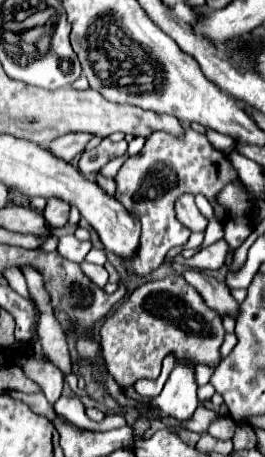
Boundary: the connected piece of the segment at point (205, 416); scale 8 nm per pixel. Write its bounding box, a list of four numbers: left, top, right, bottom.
[176,408,218,432]

